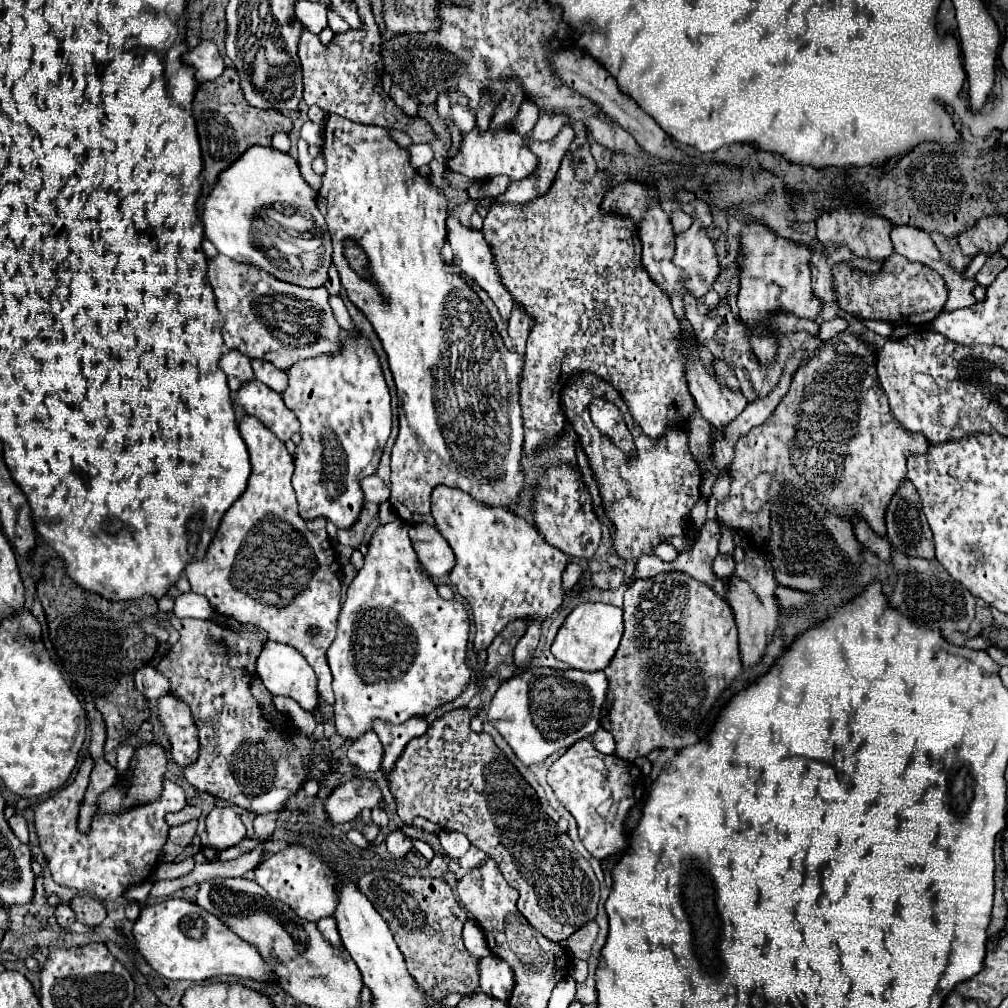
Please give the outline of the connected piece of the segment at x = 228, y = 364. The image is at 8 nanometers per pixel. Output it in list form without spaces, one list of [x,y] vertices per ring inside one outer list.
[[[227,352],[221,358],[221,370],[227,374],[227,384],[231,392],[237,392],[241,384],[253,380],[253,370],[251,370],[251,360],[243,356],[241,352]]]

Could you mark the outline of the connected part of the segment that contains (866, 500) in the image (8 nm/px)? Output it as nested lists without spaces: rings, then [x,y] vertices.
[[[849,328],[835,338],[823,342],[815,356],[811,356],[805,364],[797,368],[793,374],[789,392],[781,398],[775,412],[761,424],[751,428],[747,434],[743,434],[735,444],[735,456],[731,460],[731,466],[727,468],[731,476],[731,492],[725,502],[717,504],[717,518],[735,530],[743,530],[751,536],[751,540],[763,548],[767,542],[769,532],[769,520],[761,514],[751,514],[743,508],[741,490],[743,486],[759,476],[763,472],[763,462],[787,462],[791,470],[795,470],[795,482],[799,486],[807,486],[813,496],[827,508],[827,512],[835,512],[835,516],[865,516],[867,512],[867,524],[879,534],[885,536],[885,508],[895,494],[895,488],[899,482],[903,482],[907,468],[907,456],[911,454],[923,454],[929,448],[929,442],[923,434],[907,432],[907,428],[895,420],[895,416],[889,410],[887,396],[881,388],[881,382],[877,378],[877,348],[871,344],[861,342]]]

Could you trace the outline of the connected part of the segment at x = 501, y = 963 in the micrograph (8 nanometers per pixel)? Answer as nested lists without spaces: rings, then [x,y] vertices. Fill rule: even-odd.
[[[489,954],[479,960],[479,988],[491,998],[509,1000],[513,990],[513,972],[511,966],[495,954]]]

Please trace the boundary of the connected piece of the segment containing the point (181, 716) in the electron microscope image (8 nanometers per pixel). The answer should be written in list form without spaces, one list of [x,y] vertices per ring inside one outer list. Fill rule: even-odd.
[[[177,696],[159,698],[159,718],[167,730],[171,744],[171,756],[179,766],[193,764],[199,758],[199,736],[197,726],[193,726],[191,710]]]

